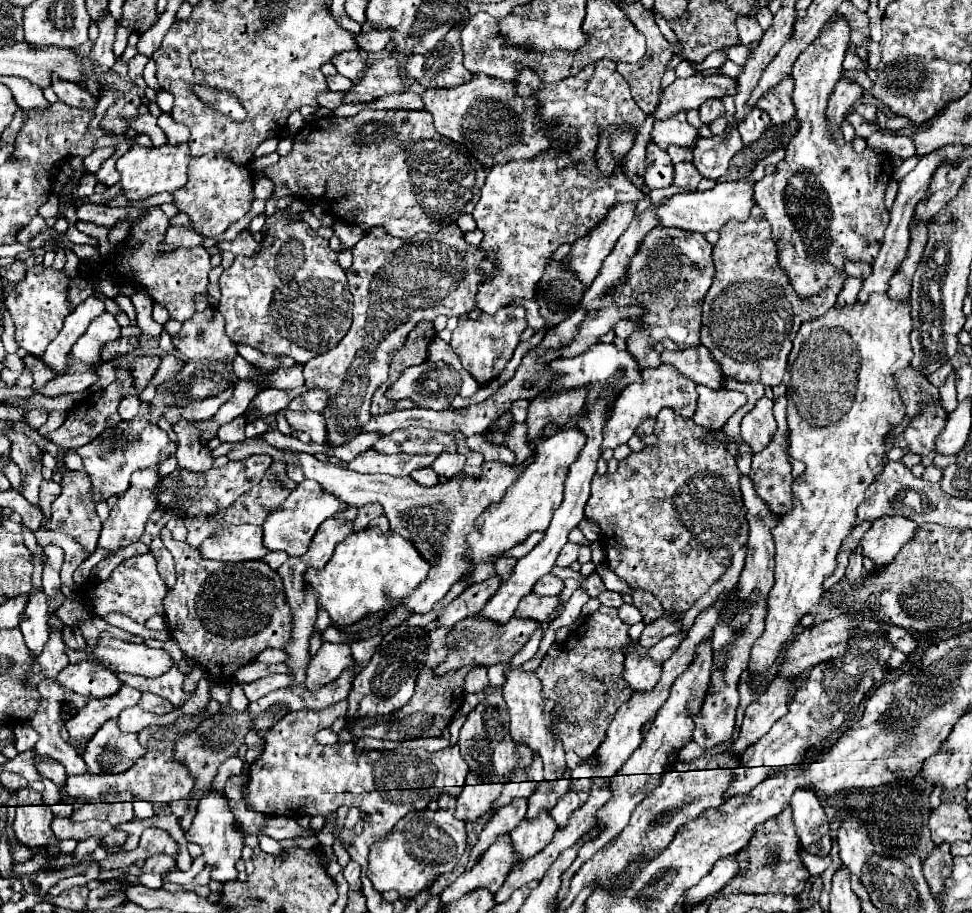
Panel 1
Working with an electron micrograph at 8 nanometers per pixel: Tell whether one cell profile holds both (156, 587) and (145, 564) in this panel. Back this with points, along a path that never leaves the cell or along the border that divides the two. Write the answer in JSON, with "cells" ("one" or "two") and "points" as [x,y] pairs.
{"cells":"one","points":[[153,576]]}

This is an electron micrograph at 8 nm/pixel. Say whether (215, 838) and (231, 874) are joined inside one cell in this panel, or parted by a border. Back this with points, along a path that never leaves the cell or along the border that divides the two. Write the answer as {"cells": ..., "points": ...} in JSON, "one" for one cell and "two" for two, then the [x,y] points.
{"cells":"one","points":[[221,856]]}

